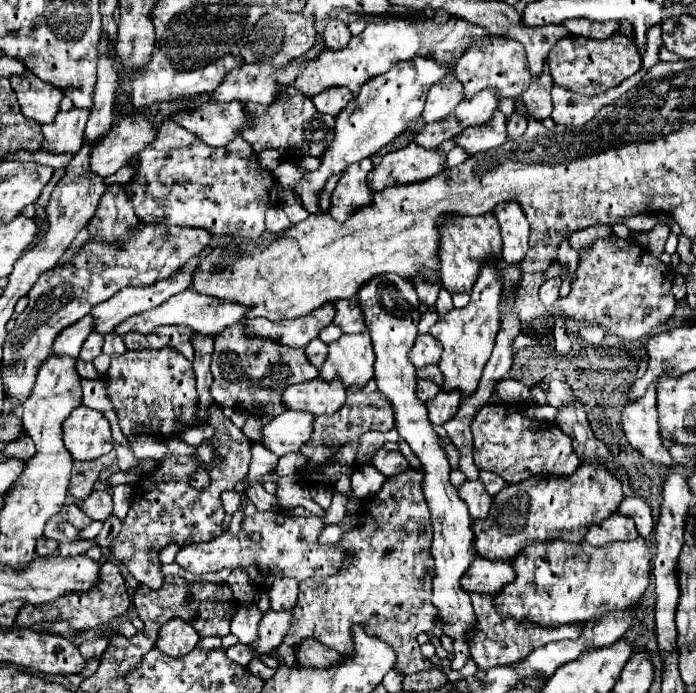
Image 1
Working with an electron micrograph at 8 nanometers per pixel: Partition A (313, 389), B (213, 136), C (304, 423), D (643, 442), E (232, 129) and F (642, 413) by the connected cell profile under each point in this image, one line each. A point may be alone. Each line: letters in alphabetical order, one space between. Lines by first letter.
A
B E
C
D F

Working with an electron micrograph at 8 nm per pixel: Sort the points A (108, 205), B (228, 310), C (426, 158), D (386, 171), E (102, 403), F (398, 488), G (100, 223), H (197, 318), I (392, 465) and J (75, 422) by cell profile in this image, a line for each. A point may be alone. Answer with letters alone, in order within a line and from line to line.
A G
B H
C D
E
F
I
J

